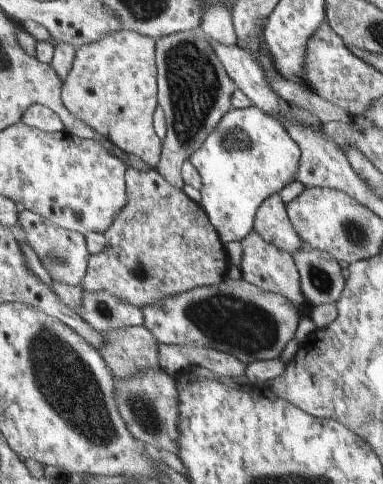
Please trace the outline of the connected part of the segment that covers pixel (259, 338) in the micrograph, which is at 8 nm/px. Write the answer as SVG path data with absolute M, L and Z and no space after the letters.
M241 277L238 280L223 279L217 285L197 287L191 291L165 297L159 303L141 307L140 312L143 315L142 325L161 345L209 347L231 354L244 364L277 358L287 345L287 341L293 337L298 324L298 309L295 309L283 295L263 291Z

